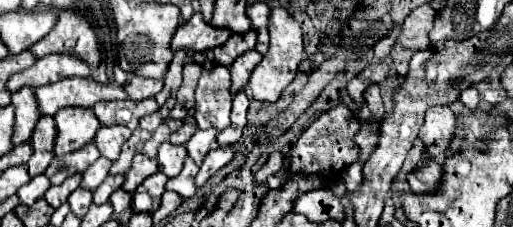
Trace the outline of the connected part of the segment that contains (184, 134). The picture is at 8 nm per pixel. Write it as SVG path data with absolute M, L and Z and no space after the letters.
M189 110L187 116L185 116L185 120L183 120L183 126L177 132L171 134L169 142L171 144L185 144L195 132L197 132L197 124L195 124L195 118L193 118L193 110Z

